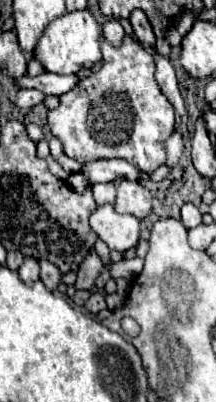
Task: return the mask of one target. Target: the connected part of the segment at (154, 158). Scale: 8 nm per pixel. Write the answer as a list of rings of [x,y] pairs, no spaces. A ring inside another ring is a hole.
[[[104,36],[102,46],[102,68],[90,78],[80,80],[74,90],[60,96],[60,106],[48,112],[48,126],[52,134],[62,142],[64,154],[82,164],[100,158],[124,158],[136,164],[140,170],[152,174],[166,160],[166,138],[174,128],[174,108],[168,98],[160,92],[154,78],[156,64],[150,50],[146,50],[136,38],[124,36],[120,46],[112,46]]]

